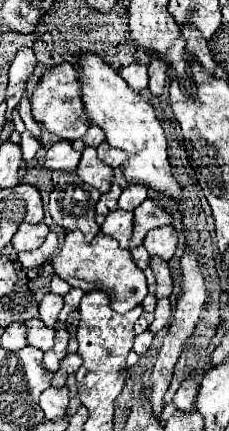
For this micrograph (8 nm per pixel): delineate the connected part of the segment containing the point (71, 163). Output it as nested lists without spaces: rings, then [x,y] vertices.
[[[62,139],[54,143],[48,153],[46,153],[46,171],[64,171],[64,173],[74,173],[80,161],[80,153],[72,149],[72,143]]]

